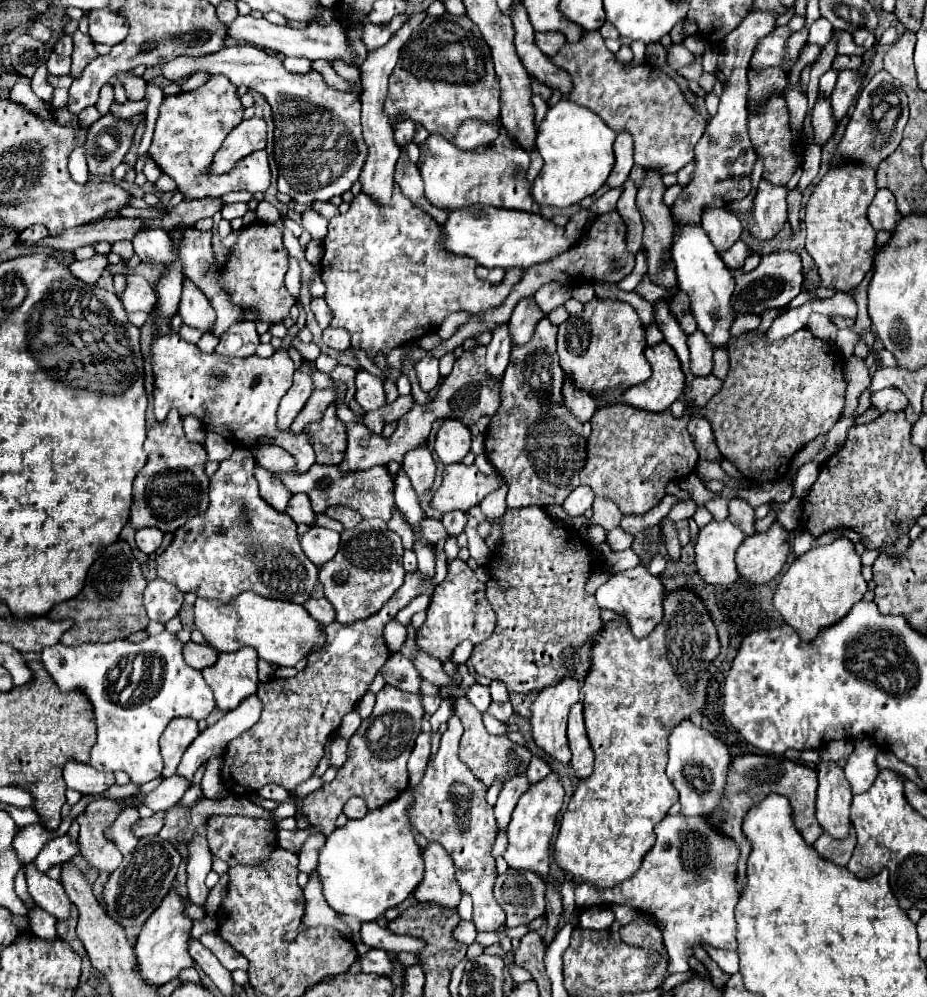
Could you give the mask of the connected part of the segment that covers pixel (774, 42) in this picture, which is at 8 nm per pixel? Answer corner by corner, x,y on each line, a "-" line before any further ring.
777,27
773,33
769,33
769,37
757,47
749,69
763,71
767,67
781,67
785,55
785,41
789,39
789,35
789,27

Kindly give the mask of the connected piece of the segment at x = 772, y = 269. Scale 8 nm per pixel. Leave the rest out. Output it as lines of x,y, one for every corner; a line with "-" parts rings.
777,251
761,257
761,263
751,273
743,273
741,269
735,271
735,293
733,293
733,307
735,311
749,311
761,315
763,309
783,309
795,295
801,293
803,283
803,263
797,251

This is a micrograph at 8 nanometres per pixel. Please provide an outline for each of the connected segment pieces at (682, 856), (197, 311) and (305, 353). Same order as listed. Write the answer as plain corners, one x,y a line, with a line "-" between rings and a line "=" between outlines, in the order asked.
667,815
657,827
655,827
657,841
653,849
645,855
641,869
637,871
637,877
631,877
607,891
597,891
589,883
581,885
581,909
593,907
593,905
627,905
643,915
653,915
661,921
661,933
665,939
665,947
669,953
669,973
665,973
663,981
673,973
683,973
689,969
687,959
691,955
693,945
707,943
709,947
717,949
737,949
737,923
733,909
739,901
737,895
737,883
735,883
735,871
737,871
737,859
739,849
729,837
717,833
713,827
709,827
703,817
685,817
685,815
=
185,279
183,297
179,303
179,315
185,325
199,329
201,333
211,333
215,325
215,311
209,305
207,297
193,285
193,281
=
296,336
293,339
292,345
295,345
297,351
301,354
302,357
310,361
315,361
315,359
320,355
321,350
318,345
315,343
303,343

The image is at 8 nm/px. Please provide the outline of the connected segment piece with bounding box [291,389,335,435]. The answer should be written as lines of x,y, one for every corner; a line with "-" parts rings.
325,389
325,391
315,391
315,393
309,397
307,405
303,407
303,411
299,413
299,417
293,421
293,425
291,425
293,435
301,433
305,425
319,421
321,415
323,415
323,411
325,411
333,401
335,401
335,393
333,393
333,391
329,391
329,389

